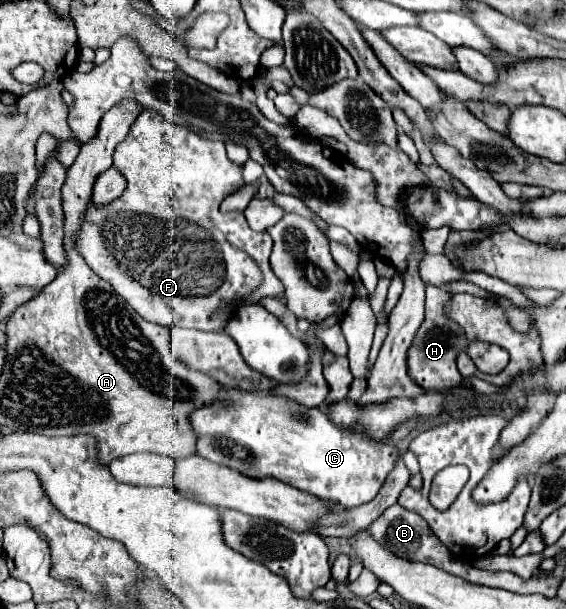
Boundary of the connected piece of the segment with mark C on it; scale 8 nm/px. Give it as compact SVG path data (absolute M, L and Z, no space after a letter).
M228 391L224 397L228 399L222 405L198 409L192 415L194 431L200 435L198 453L252 479L272 477L320 499L336 499L350 509L372 501L400 459L394 445L332 425L320 409L306 409L276 395Z

